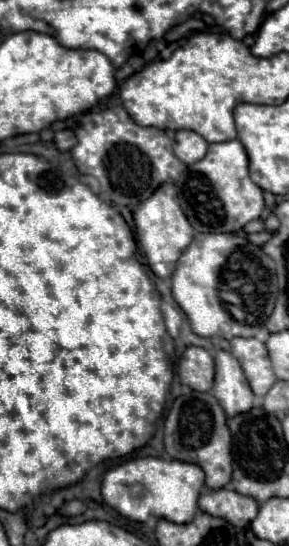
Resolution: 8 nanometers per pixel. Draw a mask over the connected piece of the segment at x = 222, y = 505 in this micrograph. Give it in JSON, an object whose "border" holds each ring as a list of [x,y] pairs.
{"border":[[[228,487],[204,491],[198,497],[198,507],[200,511],[210,513],[214,517],[222,517],[240,529],[246,529],[250,521],[258,515],[258,503],[252,497],[242,497],[240,493],[234,493],[234,489]]]}

